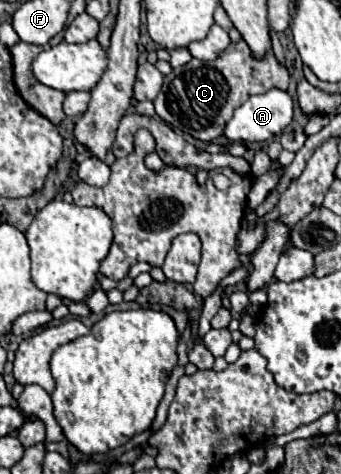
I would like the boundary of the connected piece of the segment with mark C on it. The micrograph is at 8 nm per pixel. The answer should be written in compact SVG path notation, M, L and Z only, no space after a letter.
M238 41L230 43L230 47L214 61L192 59L186 65L172 69L172 73L164 77L164 85L154 99L154 107L158 117L162 117L168 125L192 135L194 139L210 143L224 133L234 109L238 109L250 95L262 95L270 89L286 91L288 83L288 71L276 61L272 51L268 51L264 59L254 59L246 41Z

